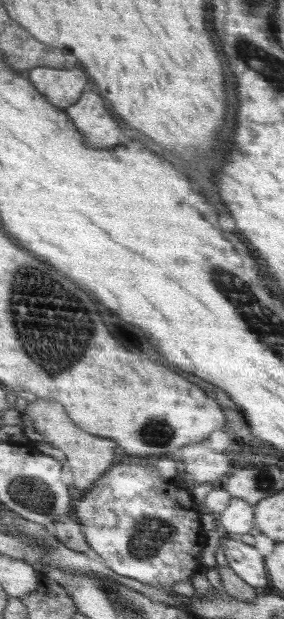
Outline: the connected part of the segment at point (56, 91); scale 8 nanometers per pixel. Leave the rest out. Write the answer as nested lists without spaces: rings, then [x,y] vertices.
[[[77,65],[68,70],[62,67],[42,66],[28,72],[35,86],[55,104],[67,110],[84,96],[89,84],[87,72]]]

